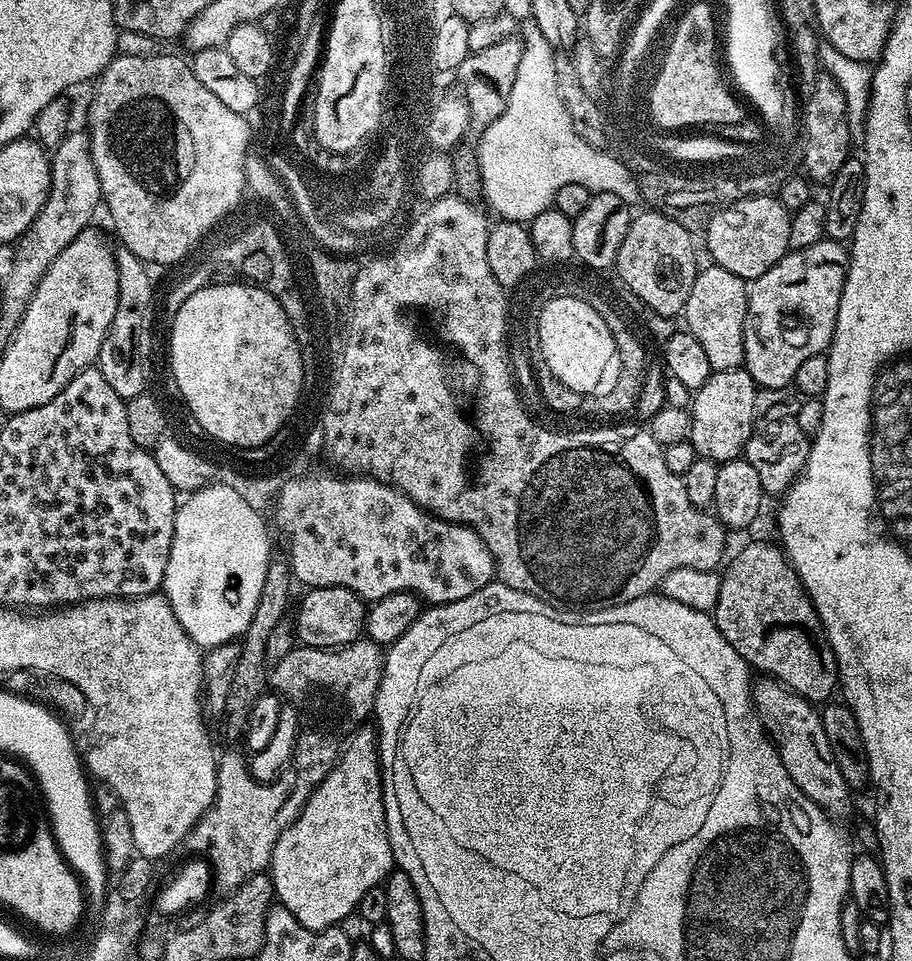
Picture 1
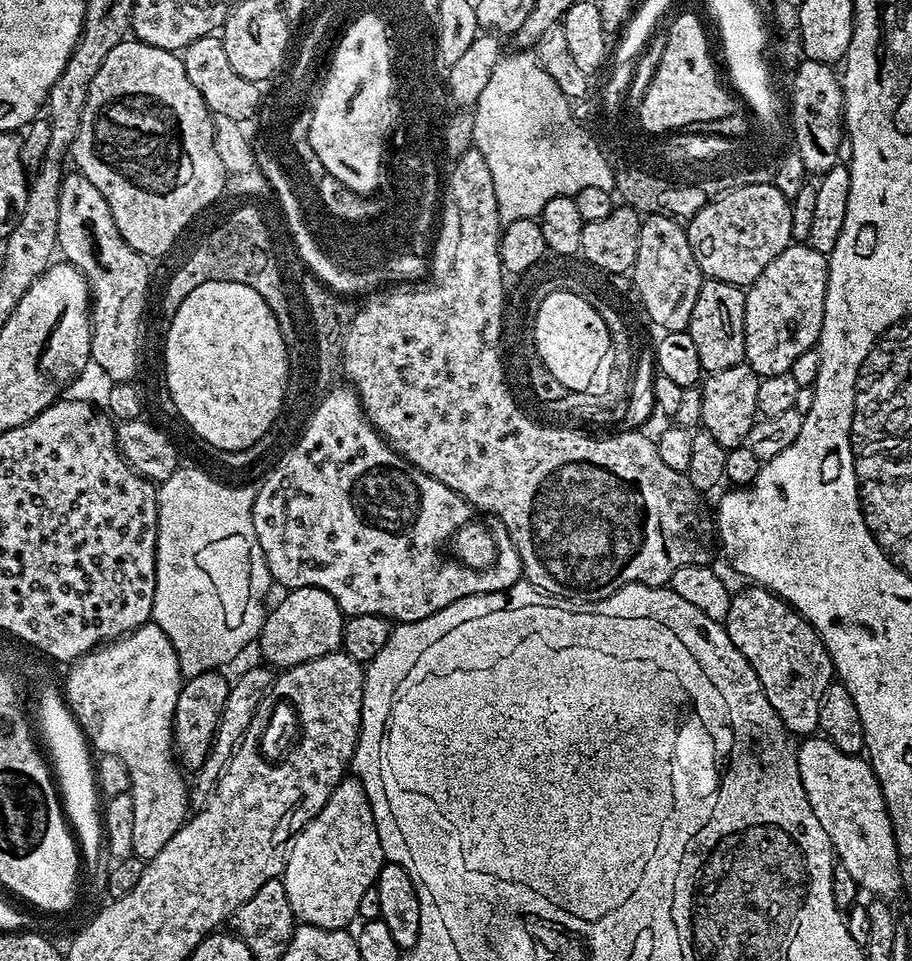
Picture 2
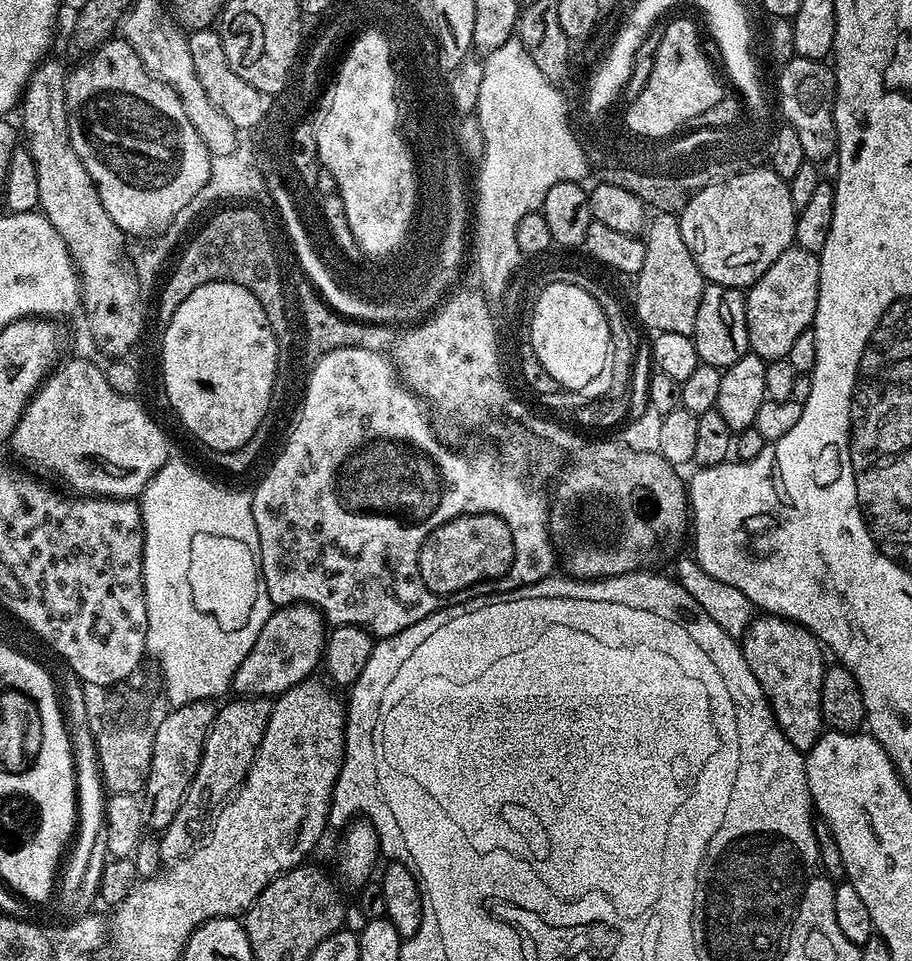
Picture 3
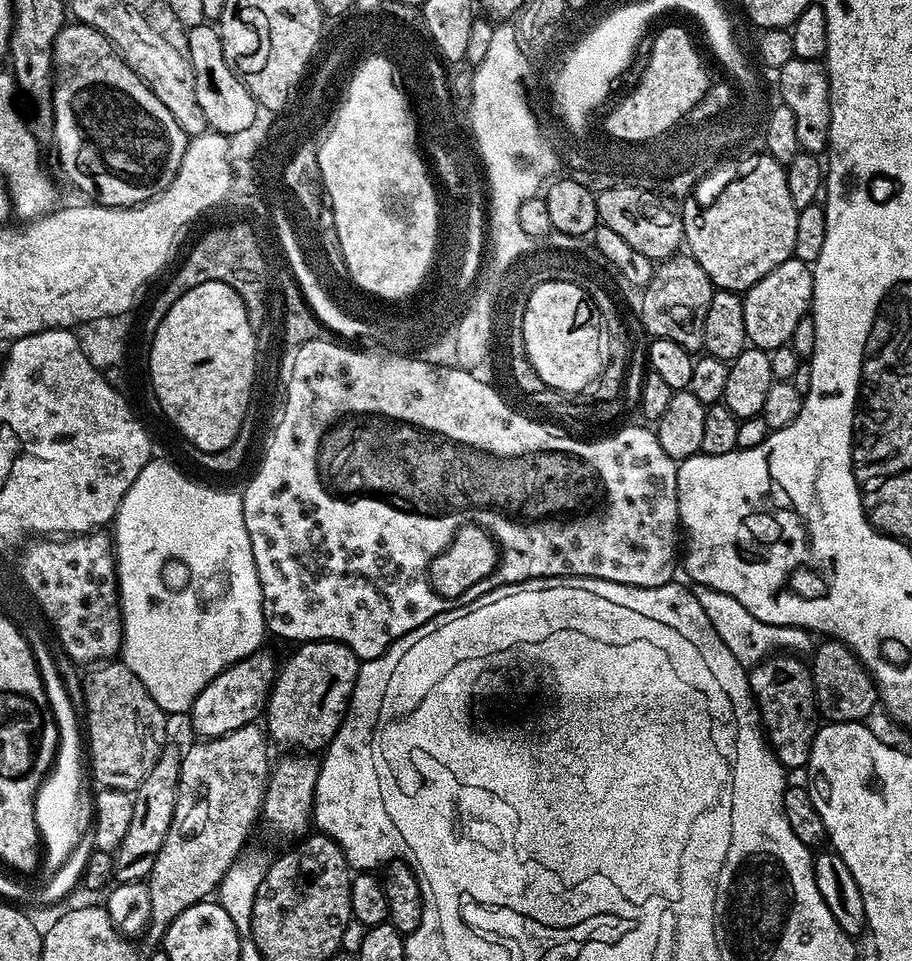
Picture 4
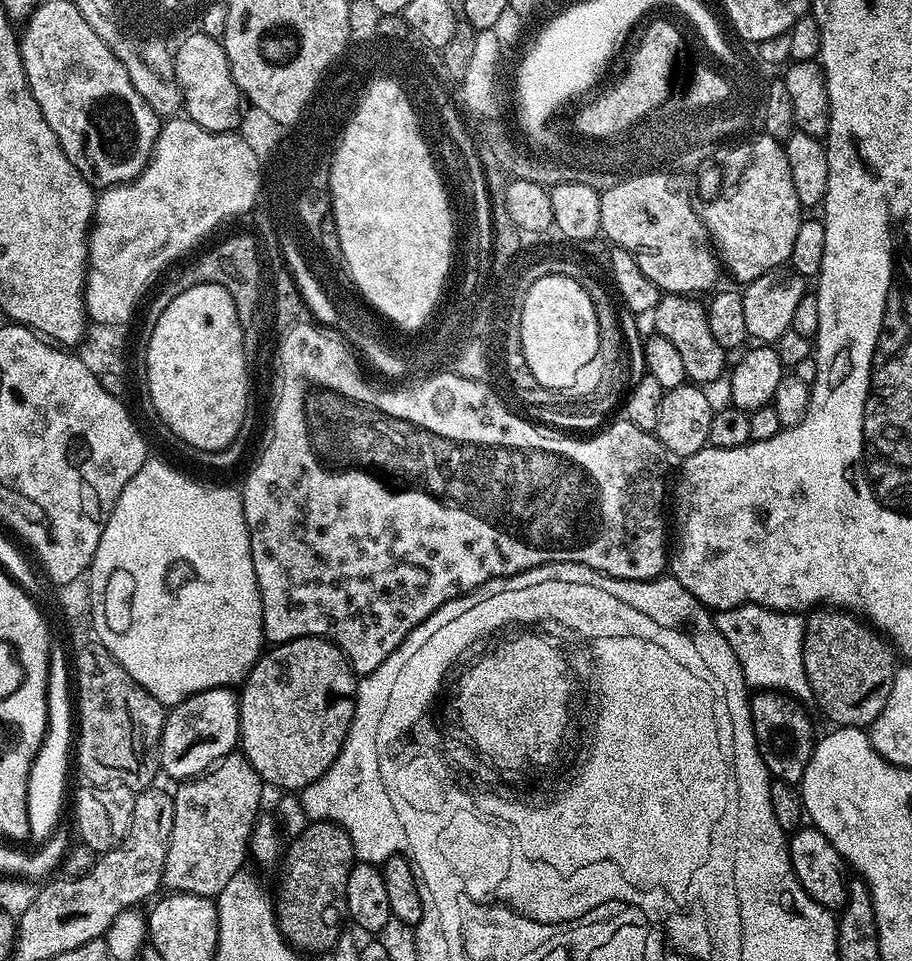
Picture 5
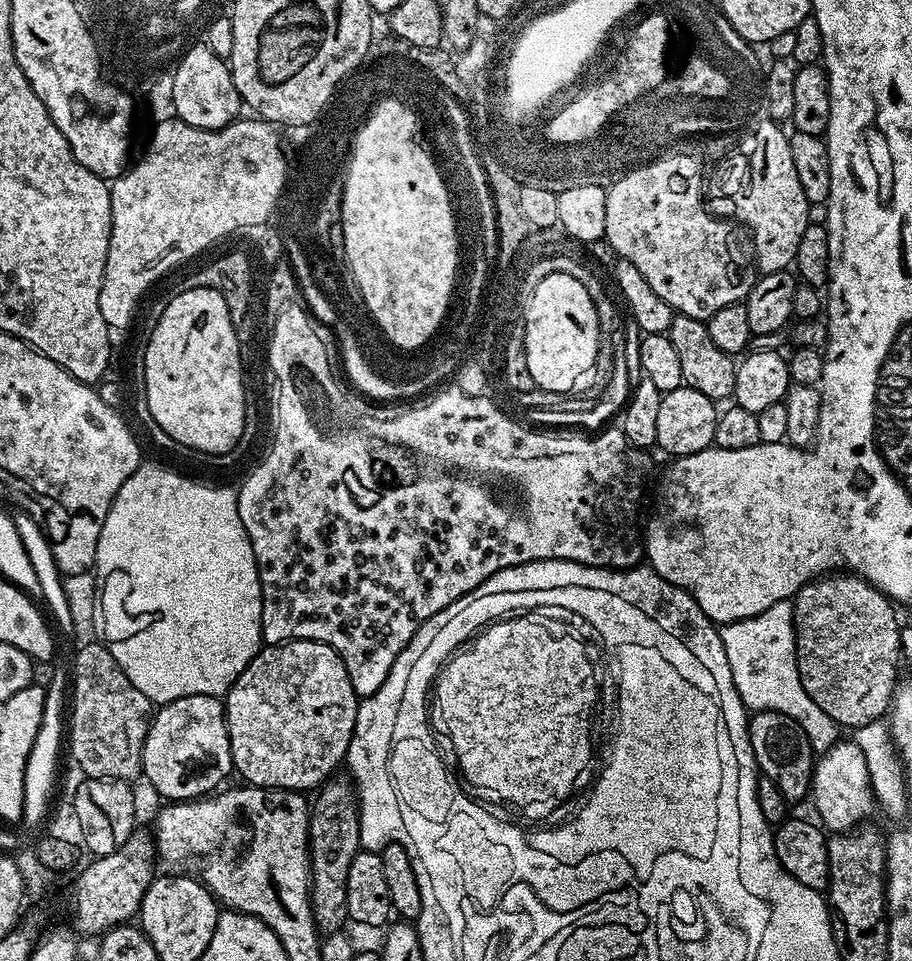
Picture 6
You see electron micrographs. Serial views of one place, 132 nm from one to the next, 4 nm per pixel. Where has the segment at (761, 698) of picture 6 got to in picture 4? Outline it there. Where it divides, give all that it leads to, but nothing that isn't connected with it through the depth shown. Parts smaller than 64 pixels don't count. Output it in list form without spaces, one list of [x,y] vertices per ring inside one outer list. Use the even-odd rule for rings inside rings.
[[[697,584],[694,591],[698,606],[702,606],[706,618],[710,618],[710,626],[714,626],[714,634],[718,634],[722,642],[726,642],[730,654],[734,654],[734,658],[738,658],[738,662],[746,670],[755,668],[763,660],[777,654],[808,654],[813,651],[814,636],[806,629],[762,622],[762,618],[754,618],[754,614],[750,614],[750,610],[746,610],[746,606],[738,602],[738,598],[730,598],[730,594],[722,594],[722,590]]]

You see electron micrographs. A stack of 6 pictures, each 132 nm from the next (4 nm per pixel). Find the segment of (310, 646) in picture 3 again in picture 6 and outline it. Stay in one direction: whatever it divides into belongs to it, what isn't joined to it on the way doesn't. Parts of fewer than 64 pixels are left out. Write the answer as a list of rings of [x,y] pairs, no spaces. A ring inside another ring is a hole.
[[[191,696],[178,698],[174,702],[157,707],[148,725],[146,742],[144,743],[143,779],[152,783],[152,788],[168,802],[187,802],[207,797],[221,787],[228,772],[233,771],[230,754],[230,738],[228,737],[228,717],[223,699],[215,696]]]

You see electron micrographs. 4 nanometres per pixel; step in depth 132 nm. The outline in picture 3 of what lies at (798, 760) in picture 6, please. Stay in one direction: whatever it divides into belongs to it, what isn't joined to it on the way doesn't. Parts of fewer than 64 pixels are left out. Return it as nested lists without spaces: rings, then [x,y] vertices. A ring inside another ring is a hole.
[[[760,614],[744,631],[742,647],[754,678],[758,678],[772,707],[776,725],[799,752],[808,753],[822,735],[820,691],[826,663],[820,641],[801,624],[783,616]]]

